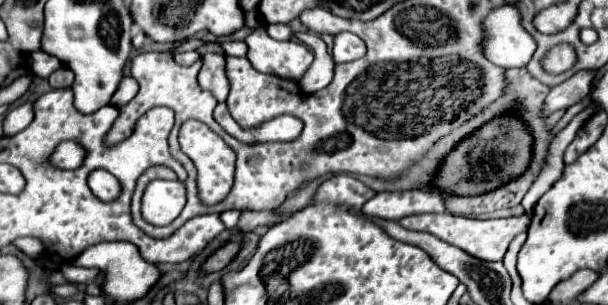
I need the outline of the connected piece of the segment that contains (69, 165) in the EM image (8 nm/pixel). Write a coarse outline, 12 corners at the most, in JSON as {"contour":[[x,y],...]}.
{"contour":[[61,142],[51,164],[75,170],[83,164],[85,150],[79,142]]}

